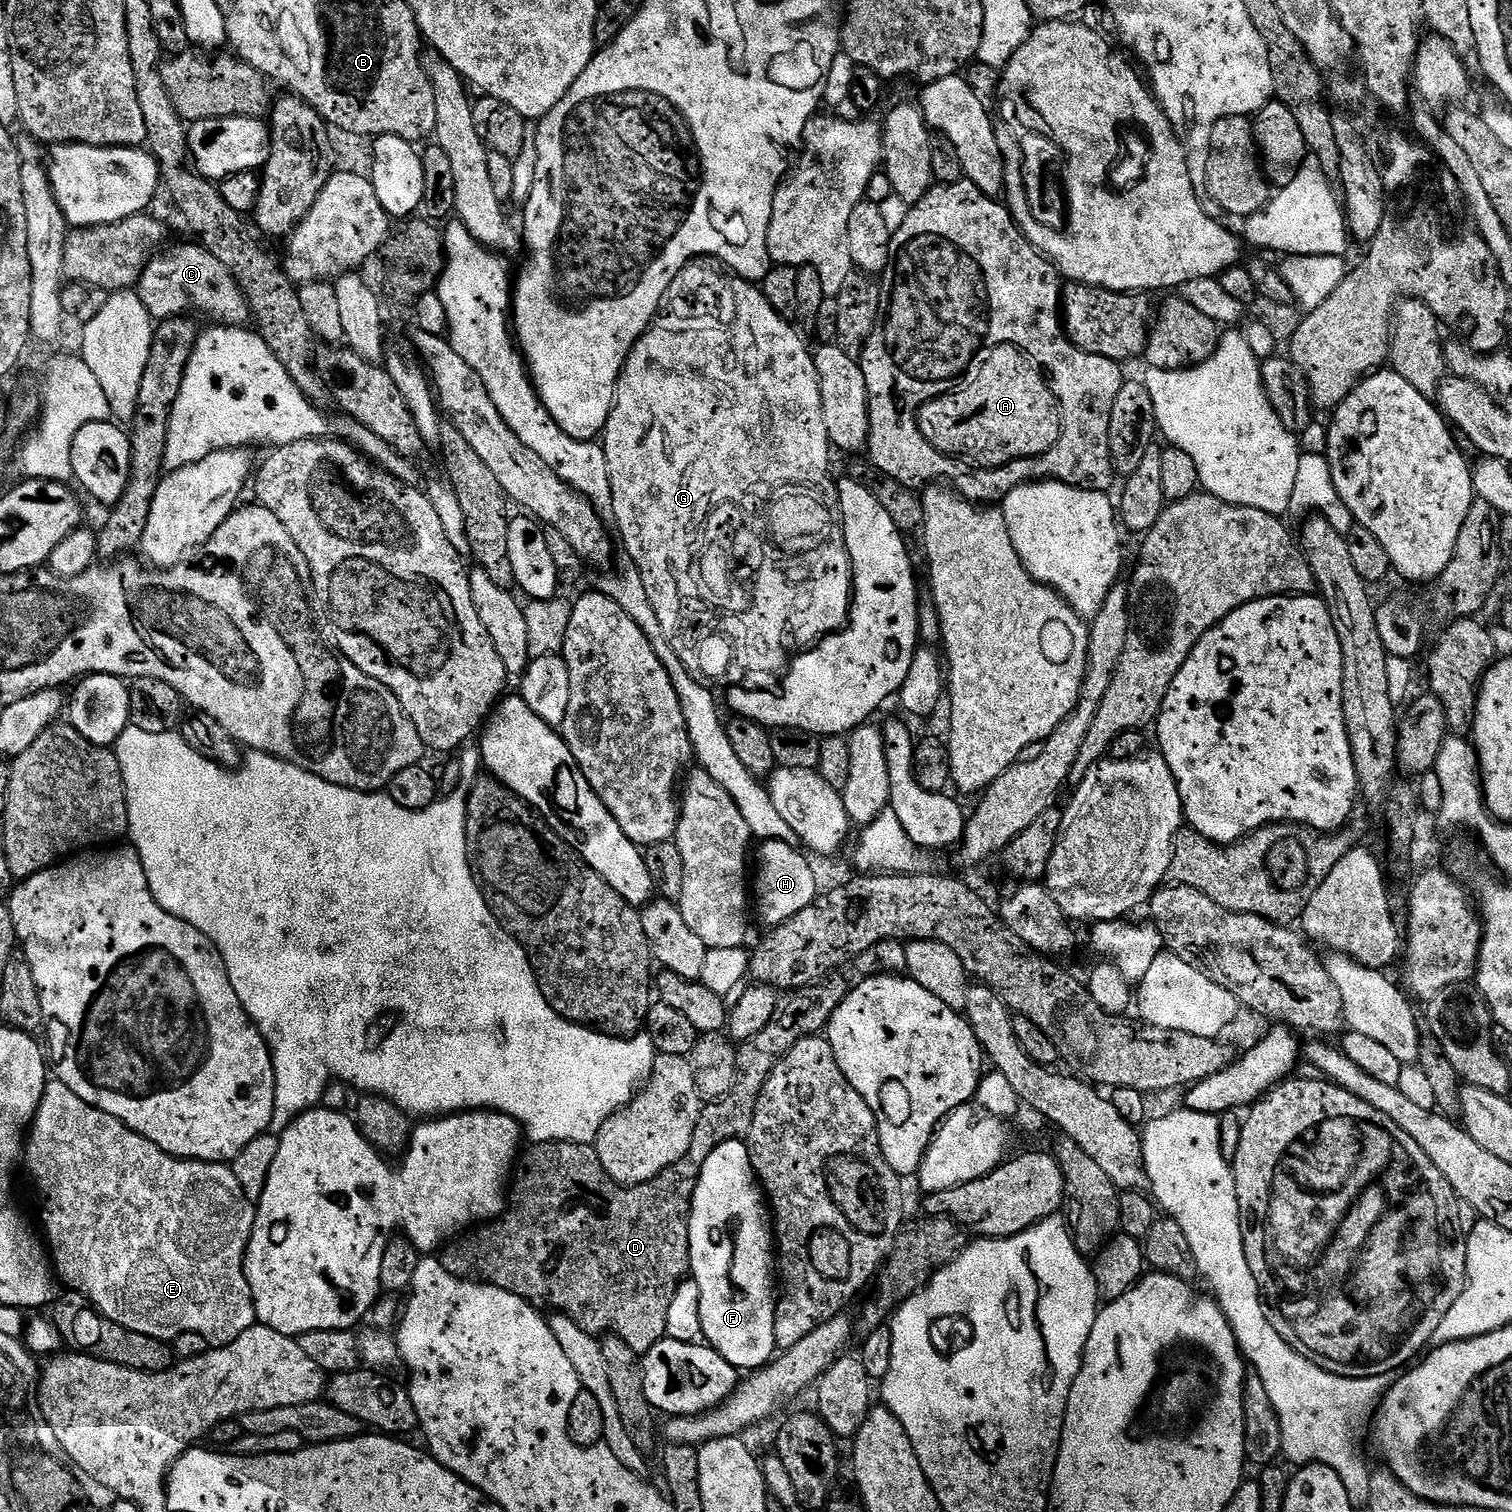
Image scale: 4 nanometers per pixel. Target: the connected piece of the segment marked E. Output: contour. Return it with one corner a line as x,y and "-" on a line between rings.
49,1079
42,1102
32,1119
32,1126
26,1136
26,1151
23,1163
28,1164
28,1176
36,1187
36,1196
40,1199
40,1220
44,1223
43,1239
50,1253
50,1264
55,1275
65,1285
65,1289
81,1292
85,1301
108,1320
118,1322
118,1326
126,1326
126,1330
134,1330
138,1334
150,1334
150,1338
169,1342
189,1332
202,1334
212,1348
221,1348
238,1334
250,1330
257,1323
256,1307
248,1279
244,1273
244,1259
248,1253
248,1243
256,1221
256,1204
246,1198
246,1190
233,1174
228,1164
207,1164
205,1160
181,1160
179,1156
166,1154
154,1142
142,1138
134,1130
130,1130
118,1118
82,1102
74,1090
66,1086
66,1082

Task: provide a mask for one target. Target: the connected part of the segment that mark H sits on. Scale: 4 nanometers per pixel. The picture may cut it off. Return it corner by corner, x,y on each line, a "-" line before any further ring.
766,840
759,847
760,853
754,856
754,912
769,929
774,929
816,901
816,872
799,847
781,840

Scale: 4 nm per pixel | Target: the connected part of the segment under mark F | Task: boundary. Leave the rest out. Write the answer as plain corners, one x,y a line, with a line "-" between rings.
743,1139
722,1142
706,1158
698,1186
692,1195
692,1213
688,1216
690,1238
691,1279
698,1282
702,1294
703,1339
726,1362
736,1369
759,1370
777,1355
774,1338
777,1293
772,1293
774,1284
774,1228
770,1223
770,1208
765,1193
752,1168
747,1143

